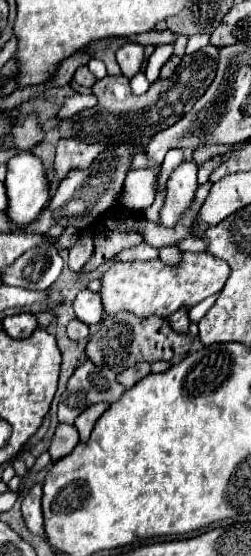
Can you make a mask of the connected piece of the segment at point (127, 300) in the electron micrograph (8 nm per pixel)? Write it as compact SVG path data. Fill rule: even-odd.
M182 252L182 260L178 266L168 266L160 258L146 262L120 262L110 266L100 278L100 296L106 314L128 310L138 316L156 314L162 318L170 318L178 308L192 308L204 298L220 292L228 276L230 266L224 260L214 258L212 254Z

